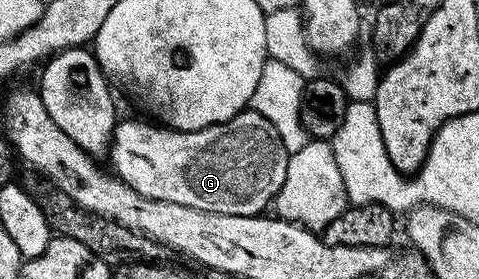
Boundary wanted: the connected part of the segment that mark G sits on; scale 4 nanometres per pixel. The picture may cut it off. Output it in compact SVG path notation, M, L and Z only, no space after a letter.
M252 110L237 112L222 124L212 124L203 130L190 132L177 132L174 128L145 120L122 119L113 129L113 138L107 149L107 157L113 163L112 171L117 179L131 186L131 190L147 198L191 206L191 210L232 216L262 215L268 209L265 207L268 204L270 207L276 201L283 178L287 178L289 152L279 138L279 130L275 130L275 126L271 126L263 114Z

